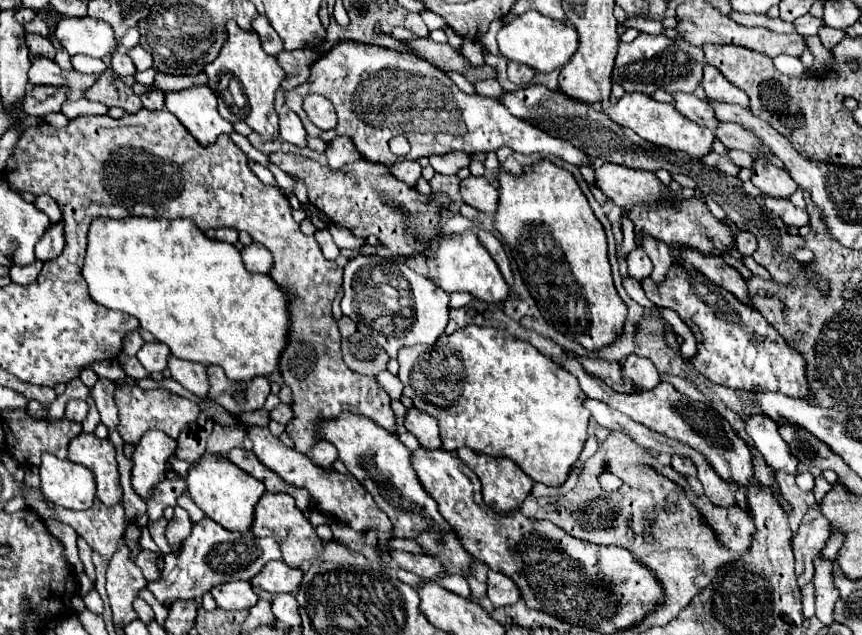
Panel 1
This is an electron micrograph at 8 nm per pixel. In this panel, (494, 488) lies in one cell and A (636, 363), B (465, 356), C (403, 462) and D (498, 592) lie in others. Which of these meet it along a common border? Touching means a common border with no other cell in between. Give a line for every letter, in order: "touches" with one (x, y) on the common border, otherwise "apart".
A: apart
B: touches (499, 456)
C: apart
D: apart

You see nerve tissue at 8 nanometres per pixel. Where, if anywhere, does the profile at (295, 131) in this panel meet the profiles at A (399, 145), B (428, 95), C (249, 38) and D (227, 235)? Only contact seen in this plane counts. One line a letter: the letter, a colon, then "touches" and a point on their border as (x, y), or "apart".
A: apart
B: touches (296, 114)
C: touches (276, 112)
D: apart

